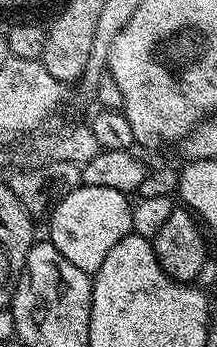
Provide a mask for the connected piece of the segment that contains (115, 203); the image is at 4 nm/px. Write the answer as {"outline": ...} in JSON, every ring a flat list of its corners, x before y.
{"outline":[[80,185,76,191,69,193,49,216,51,224,51,244,58,249,61,257,69,261,69,265,77,265,86,275,94,276,97,269,101,269,101,261,109,254,113,245,121,241,125,236,132,234,131,230,131,209,132,200,124,192,117,189,105,189,104,187,84,187]]}

